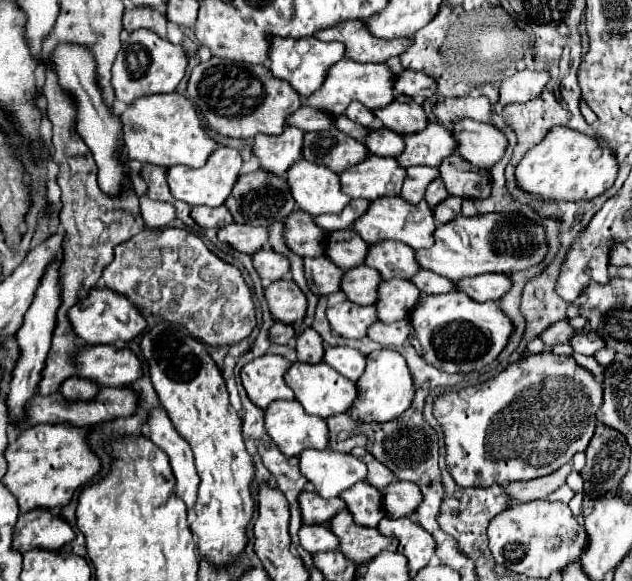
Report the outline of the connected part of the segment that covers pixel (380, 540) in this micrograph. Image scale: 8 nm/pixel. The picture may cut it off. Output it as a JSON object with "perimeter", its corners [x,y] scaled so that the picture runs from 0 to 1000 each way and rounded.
{"perimeter":[[[551,876],[538,880],[519,904],[538,928],[538,948],[563,972],[579,969],[604,948],[630,948],[630,931],[623,924],[604,921],[595,907],[563,904]]]}

